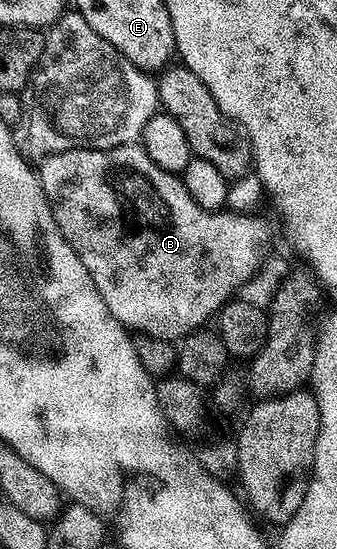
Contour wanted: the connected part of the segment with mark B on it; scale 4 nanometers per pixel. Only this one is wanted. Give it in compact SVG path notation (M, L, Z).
M142 145L114 146L108 150L66 150L51 154L38 163L37 173L39 183L45 192L47 202L55 217L61 236L71 245L73 252L85 264L85 272L93 276L93 284L97 284L97 292L101 292L101 300L105 300L105 308L113 312L113 316L128 331L148 334L166 342L175 342L193 331L206 327L207 322L218 315L219 309L232 297L238 286L243 285L250 277L256 275L260 267L259 257L263 254L263 226L252 213L232 212L226 208L221 210L206 210L201 208L193 196L185 188L182 177L165 172L143 151Z

